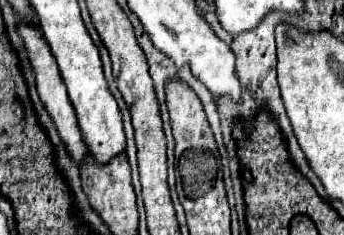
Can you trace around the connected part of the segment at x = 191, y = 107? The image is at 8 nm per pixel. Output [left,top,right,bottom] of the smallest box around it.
[167,79,219,157]

